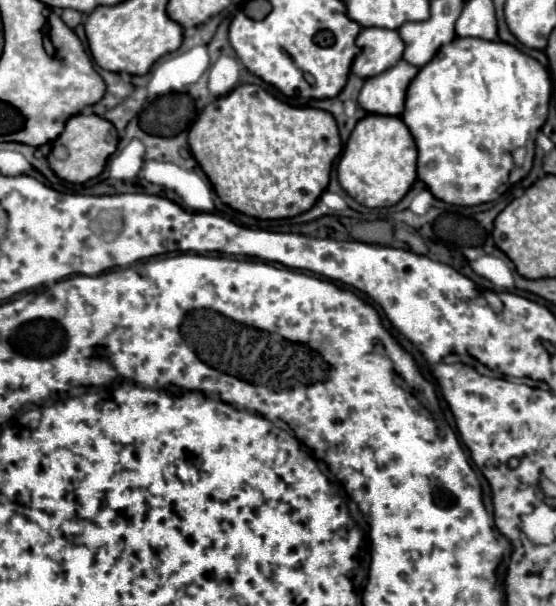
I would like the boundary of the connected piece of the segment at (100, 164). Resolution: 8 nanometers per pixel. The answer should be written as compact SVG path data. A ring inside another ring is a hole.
M76 114L66 122L64 132L52 144L52 148L56 152L52 150L48 154L50 168L62 180L82 184L82 182L86 182L90 178L96 178L104 170L106 158L110 158L114 154L116 146L118 146L118 132L116 132L112 122L108 122L106 118L96 116L96 114Z

